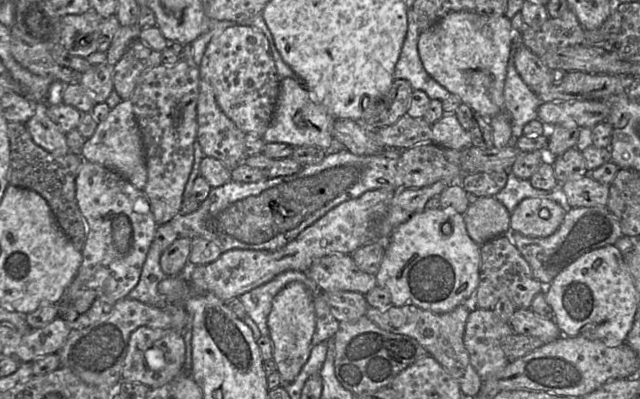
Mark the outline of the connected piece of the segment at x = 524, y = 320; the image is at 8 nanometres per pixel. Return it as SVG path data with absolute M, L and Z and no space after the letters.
M518 308L510 318L509 324L513 332L537 337L545 344L562 335L554 319L545 319L531 308Z

